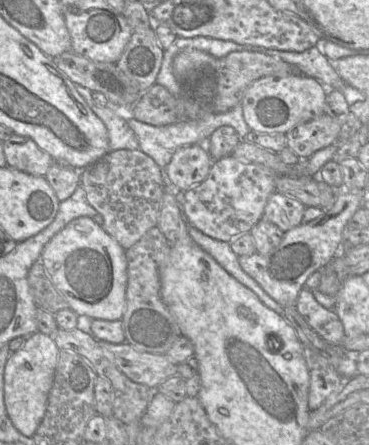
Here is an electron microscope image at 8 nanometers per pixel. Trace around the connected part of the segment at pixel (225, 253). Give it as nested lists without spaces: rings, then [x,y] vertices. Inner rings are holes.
[[[190,225],[188,226],[188,234],[192,240],[211,255],[225,271],[242,285],[252,290],[265,306],[280,316],[284,316],[284,308],[271,298],[251,276],[243,271],[239,264],[238,256],[230,248],[230,243],[211,238]]]

